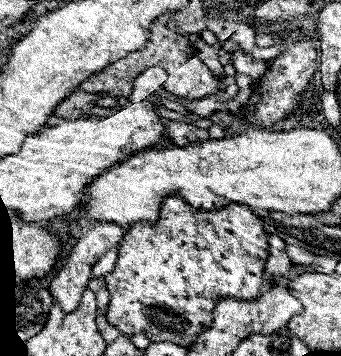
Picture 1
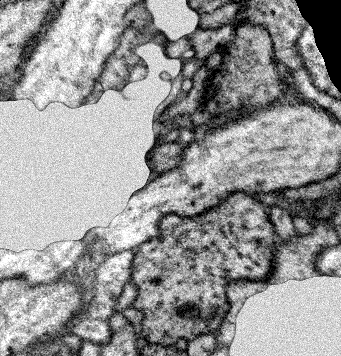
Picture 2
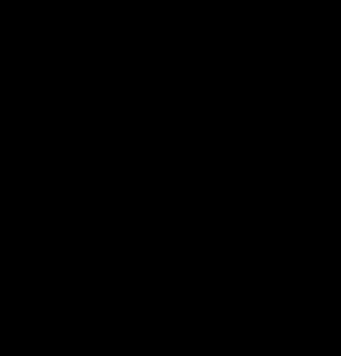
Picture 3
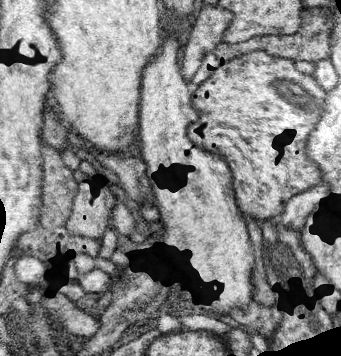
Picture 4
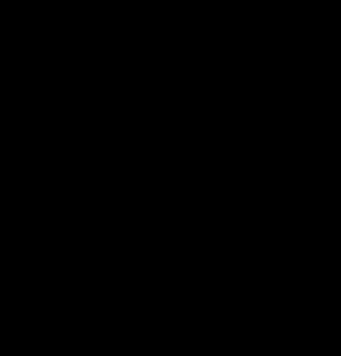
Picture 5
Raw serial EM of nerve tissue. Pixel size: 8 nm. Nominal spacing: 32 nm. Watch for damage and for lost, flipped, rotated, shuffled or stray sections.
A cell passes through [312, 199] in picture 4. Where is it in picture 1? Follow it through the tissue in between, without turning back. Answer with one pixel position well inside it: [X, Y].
[278, 263]

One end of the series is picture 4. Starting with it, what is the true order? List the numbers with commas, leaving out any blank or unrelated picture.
4, 1, 2

